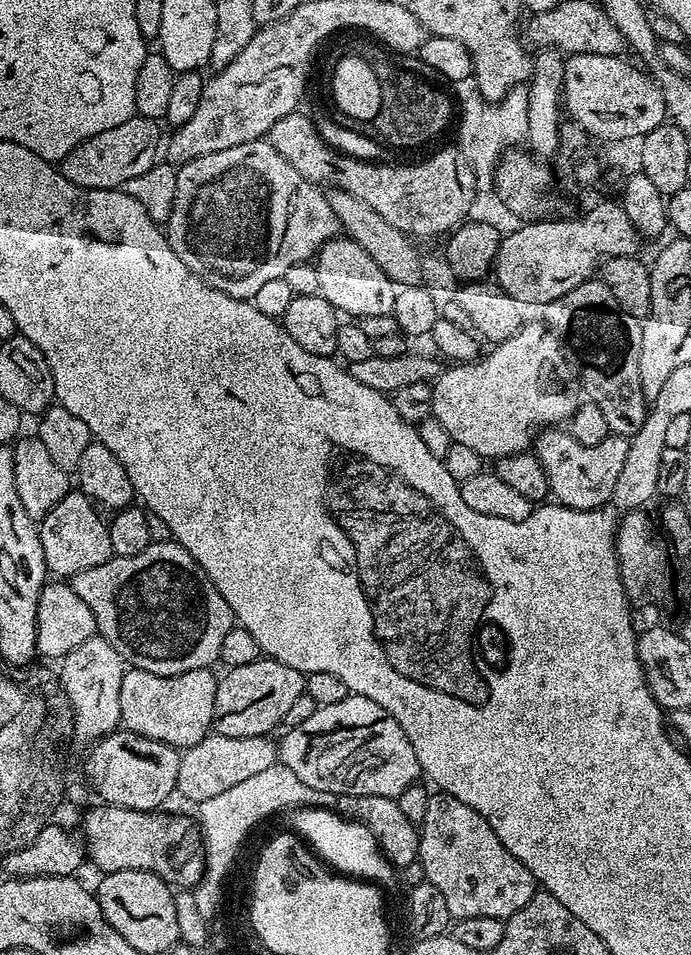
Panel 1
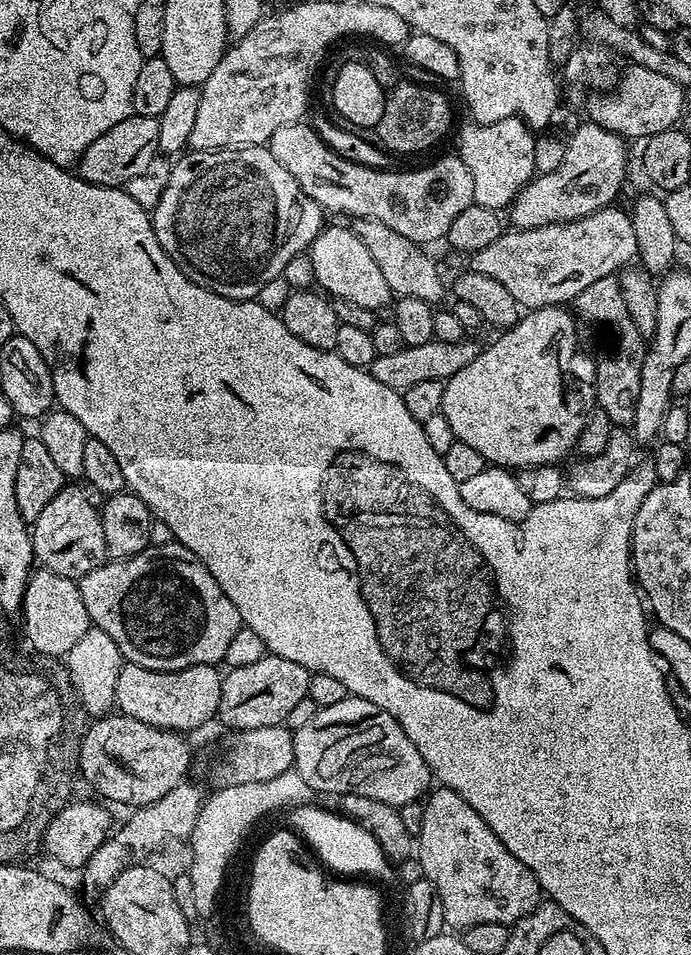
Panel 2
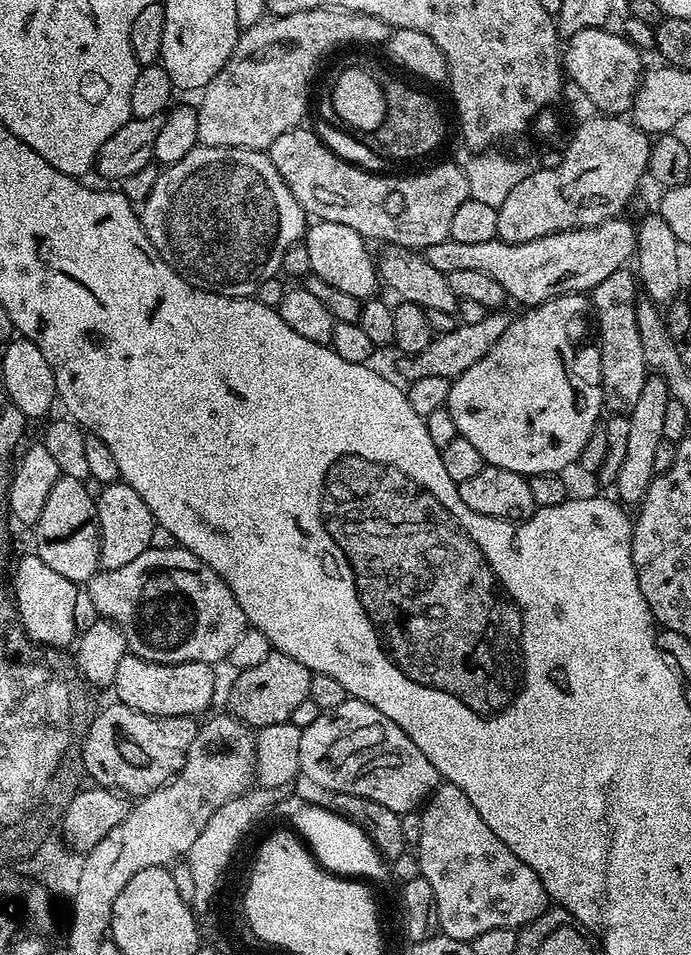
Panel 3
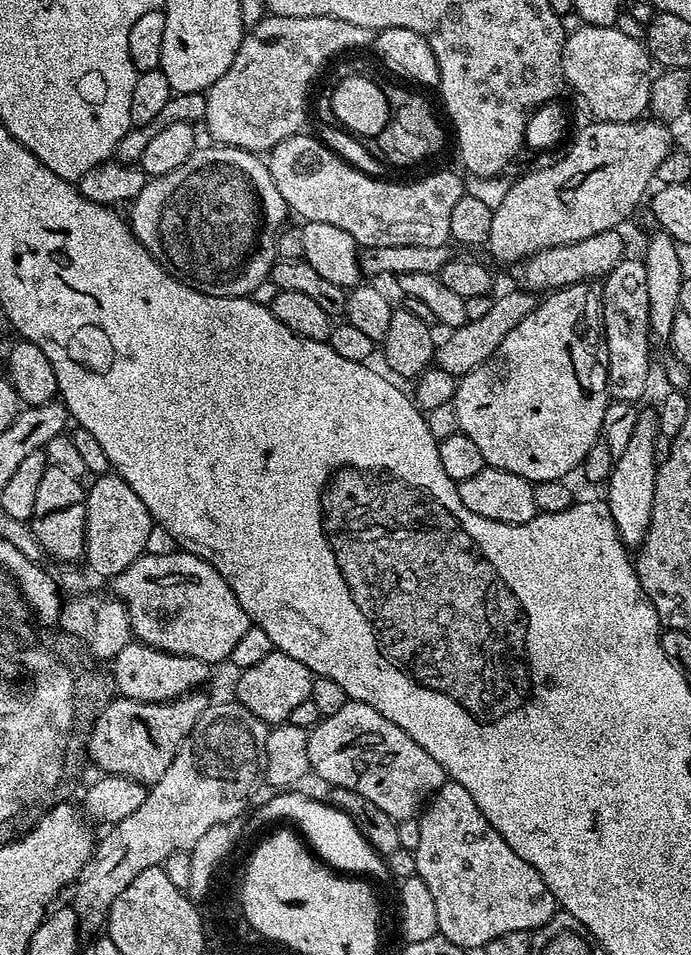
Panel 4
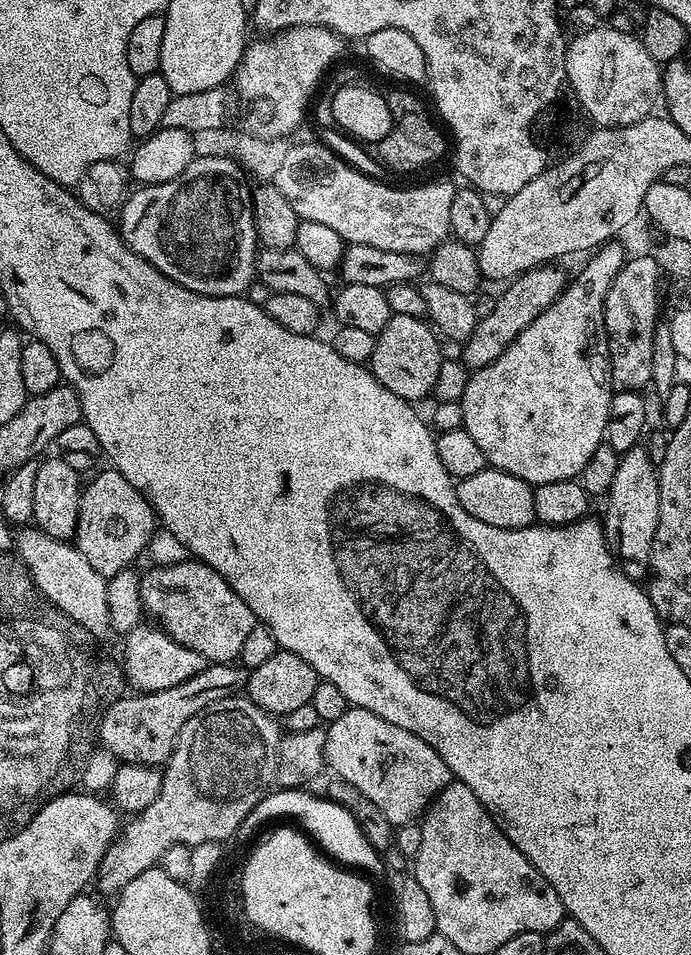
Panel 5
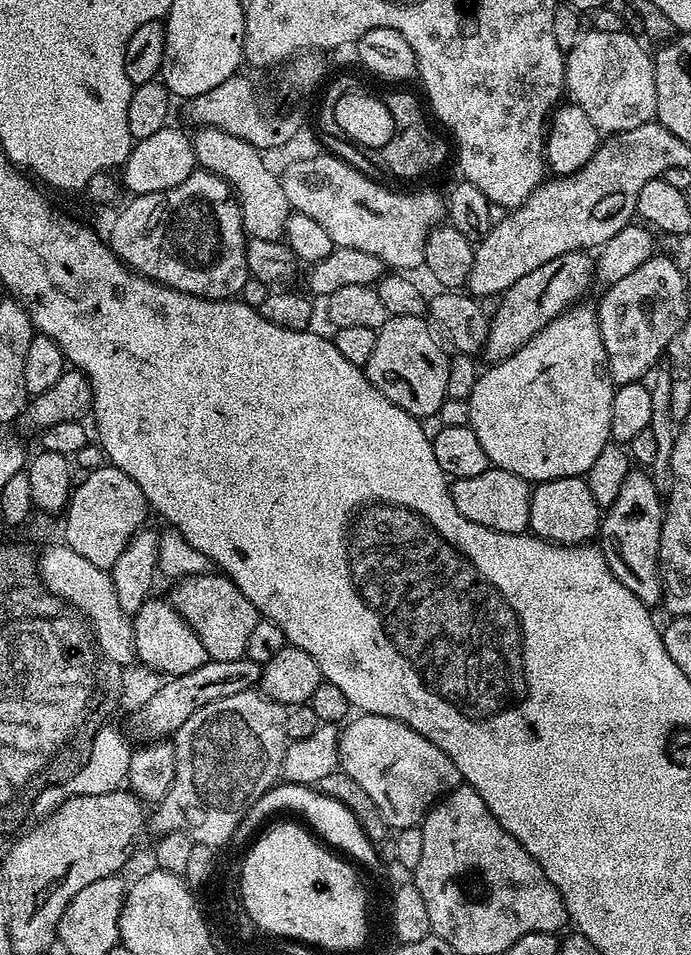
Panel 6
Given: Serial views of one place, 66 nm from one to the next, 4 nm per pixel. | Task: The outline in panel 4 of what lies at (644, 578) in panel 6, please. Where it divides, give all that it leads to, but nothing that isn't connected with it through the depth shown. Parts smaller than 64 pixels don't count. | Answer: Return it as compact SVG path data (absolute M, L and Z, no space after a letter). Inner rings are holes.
M655 411L640 412L638 423L634 426L634 434L630 438L626 450L614 457L612 473L606 482L608 496L606 503L614 518L614 526L618 530L620 540L625 546L638 546L646 538L646 530L650 526L650 514L654 506L654 482L656 469L654 444L660 434L658 418Z

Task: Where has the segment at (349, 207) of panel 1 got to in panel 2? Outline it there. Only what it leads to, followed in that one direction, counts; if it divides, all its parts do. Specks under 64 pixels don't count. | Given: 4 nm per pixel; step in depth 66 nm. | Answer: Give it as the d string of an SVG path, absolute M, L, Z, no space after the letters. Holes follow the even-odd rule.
M355 219L352 229L373 255L374 262L377 263L378 270L385 275L386 284L390 286L393 295L420 298L428 303L438 304L444 292L446 294L446 284L443 284L433 260L425 253L427 251L421 245L403 237L398 231L377 220Z

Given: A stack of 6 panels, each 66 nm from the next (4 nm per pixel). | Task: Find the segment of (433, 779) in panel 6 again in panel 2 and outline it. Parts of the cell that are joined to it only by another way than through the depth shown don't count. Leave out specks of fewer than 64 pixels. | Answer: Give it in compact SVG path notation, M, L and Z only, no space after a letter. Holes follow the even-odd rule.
M349 694L335 706L317 708L314 718L295 729L292 737L294 771L302 774L313 793L358 794L400 809L404 804L417 803L433 787L432 771L418 754L418 746L406 738L406 730L386 710L360 696Z

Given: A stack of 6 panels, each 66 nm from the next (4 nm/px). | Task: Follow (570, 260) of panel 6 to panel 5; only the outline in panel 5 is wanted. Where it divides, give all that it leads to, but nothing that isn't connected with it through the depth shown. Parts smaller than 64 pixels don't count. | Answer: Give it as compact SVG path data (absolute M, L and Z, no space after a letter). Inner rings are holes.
M549 262L541 267L532 268L517 276L505 287L508 289L504 293L501 291L497 295L494 311L479 317L476 329L463 345L462 363L465 368L475 370L482 366L490 366L490 362L494 362L494 358L498 358L498 354L502 354L502 350L506 350L506 346L510 346L514 338L518 338L518 334L522 334L522 330L526 330L526 326L530 326L530 322L534 322L534 318L538 318L538 314L546 310L546 306L553 304L564 293L564 272L556 267L560 266Z

